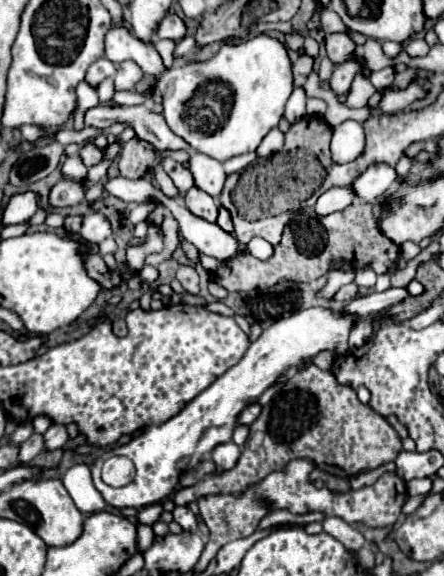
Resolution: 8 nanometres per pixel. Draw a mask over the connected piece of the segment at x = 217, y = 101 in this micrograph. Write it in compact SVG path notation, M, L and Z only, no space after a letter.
M112 27L106 33L106 57L112 63L122 63L126 59L132 59L140 65L144 73L154 75L158 91L162 93L162 105L164 105L164 119L168 127L182 137L194 151L204 153L212 159L226 161L230 157L252 153L264 139L264 135L278 125L278 121L284 115L284 105L294 89L292 83L292 65L286 53L286 47L268 35L258 35L254 39L242 41L240 45L222 45L222 49L204 63L186 63L186 65L174 65L164 67L161 56L152 45L146 45L134 37L132 31L124 27Z

